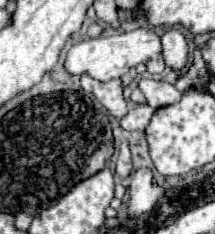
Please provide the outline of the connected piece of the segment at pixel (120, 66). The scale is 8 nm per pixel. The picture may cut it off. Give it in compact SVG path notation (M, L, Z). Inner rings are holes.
M138 27L134 31L126 31L126 33L116 33L116 35L102 35L96 39L86 39L82 43L72 45L72 49L68 51L66 57L66 69L68 73L74 75L82 75L88 73L90 77L98 79L98 81L110 81L110 79L118 79L124 73L128 73L132 67L144 63L148 73L158 75L164 71L164 59L162 59L162 43L160 43L160 35L154 33L148 27Z

